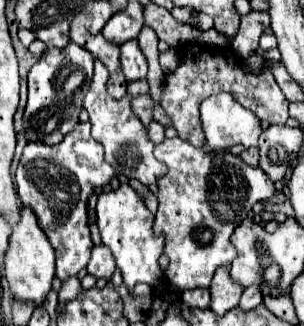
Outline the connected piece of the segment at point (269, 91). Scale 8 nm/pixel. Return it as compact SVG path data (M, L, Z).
M197 43L186 44L181 48L182 64L170 72L164 80L160 106L166 110L168 118L172 120L172 126L176 128L178 136L188 140L192 146L202 148L206 144L198 106L204 98L218 94L218 92L230 92L244 108L252 110L260 120L266 120L270 124L286 124L288 120L288 100L284 98L282 90L278 88L270 68L266 66L260 74L248 74L244 72L242 64L236 56L232 56L230 48L207 48Z

